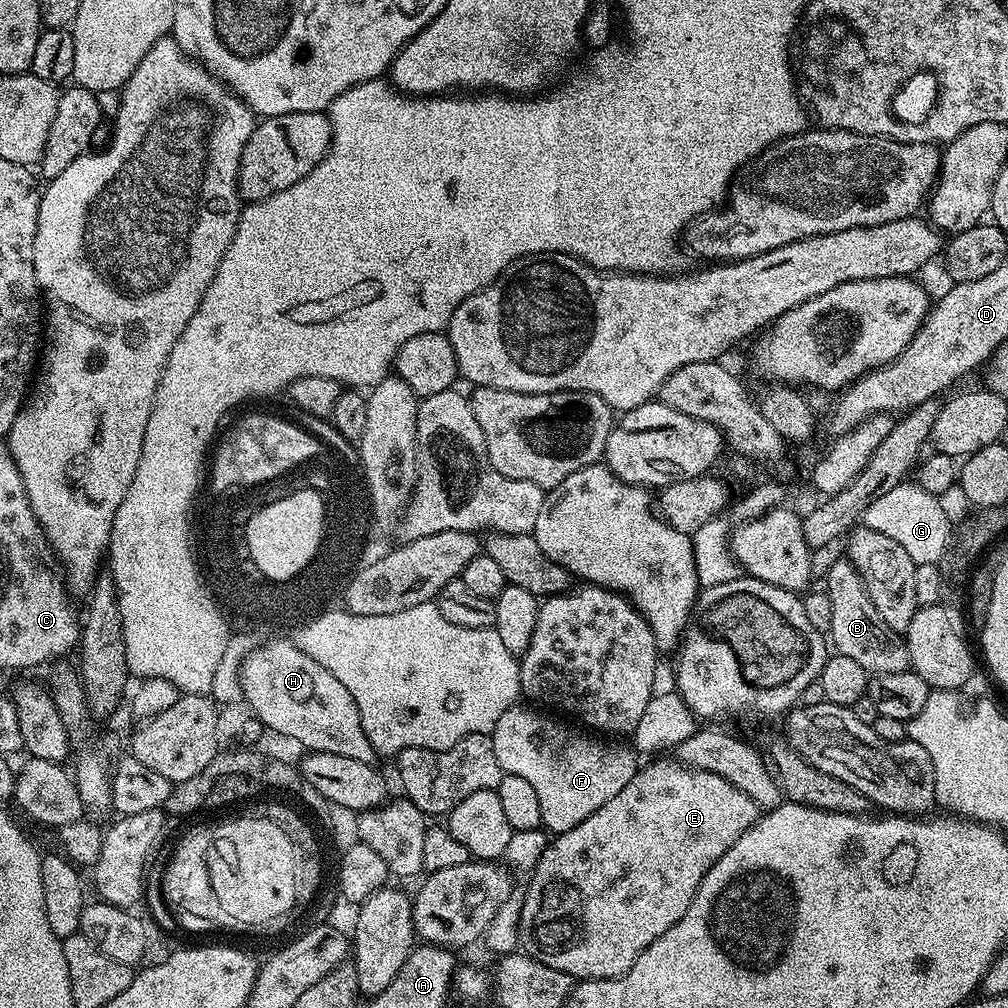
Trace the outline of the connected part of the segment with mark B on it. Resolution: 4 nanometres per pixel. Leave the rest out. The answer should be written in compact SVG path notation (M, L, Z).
M842 558L838 562L834 562L834 566L830 566L830 570L826 573L826 580L828 580L826 591L834 606L834 615L830 622L832 627L831 647L841 656L854 658L854 662L858 662L858 666L862 666L869 674L898 674L909 671L907 639L901 633L890 630L890 626L886 626L886 622L882 622L882 614L878 614L878 610L874 610L874 602L870 600L864 580L852 561Z

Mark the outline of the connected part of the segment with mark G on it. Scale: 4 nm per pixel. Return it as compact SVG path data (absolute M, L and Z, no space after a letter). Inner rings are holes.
M905 482L896 486L893 490L883 491L880 495L871 500L870 506L865 510L862 522L867 528L878 530L894 542L898 542L912 561L916 564L934 564L939 563L941 557L951 540L952 522L949 522L948 516L939 501L941 500L935 493L928 492L916 482Z

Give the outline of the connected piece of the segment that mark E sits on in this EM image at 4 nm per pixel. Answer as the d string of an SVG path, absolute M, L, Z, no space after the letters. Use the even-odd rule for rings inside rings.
M668 758L653 759L656 761L646 765L645 768L643 765L634 774L634 778L630 778L630 782L626 782L626 786L622 786L622 790L618 790L618 794L614 794L610 802L606 802L606 806L594 810L594 814L590 814L586 822L574 826L574 830L559 833L549 843L546 851L540 856L540 861L531 869L532 881L528 884L528 893L522 896L520 906L519 947L527 955L546 966L554 966L554 970L562 970L570 974L577 981L605 980L620 976L626 970L630 970L630 966L634 966L640 954L645 952L655 940L662 938L662 934L666 934L670 926L674 926L684 917L710 866L714 866L714 862L718 862L718 858L722 858L722 854L726 854L726 850L730 850L730 846L734 846L734 842L738 842L738 838L742 838L742 834L746 834L746 830L756 823L758 819L756 804L742 790L738 790L738 786L734 786L718 774L689 768L687 764L681 764L675 758L664 759Z

